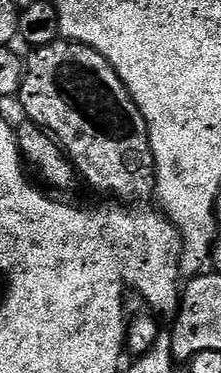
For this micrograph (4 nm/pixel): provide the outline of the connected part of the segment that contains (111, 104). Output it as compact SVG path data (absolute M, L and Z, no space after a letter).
M57 41L27 53L29 55L24 59L24 80L18 92L20 107L28 114L25 115L27 122L41 127L64 148L79 178L83 182L85 179L94 190L124 205L147 204L144 202L156 194L156 162L150 149L146 121L106 57L86 45L67 41Z

